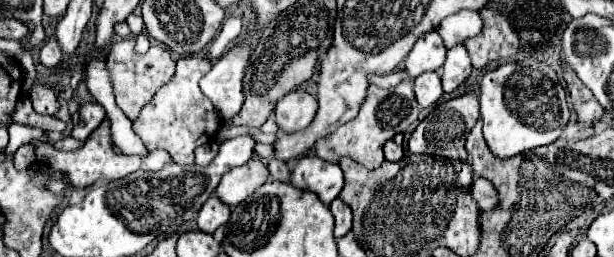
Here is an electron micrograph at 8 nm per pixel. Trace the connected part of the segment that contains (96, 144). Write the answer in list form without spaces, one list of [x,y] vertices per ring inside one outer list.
[[[105,117],[105,121],[89,135],[89,139],[83,143],[81,149],[75,149],[75,151],[57,151],[53,149],[53,145],[49,143],[43,143],[39,139],[31,141],[33,149],[35,149],[35,157],[39,163],[45,163],[49,165],[53,171],[63,171],[71,183],[75,183],[75,187],[89,187],[97,181],[115,181],[119,177],[125,177],[125,175],[131,175],[139,169],[141,165],[141,157],[129,157],[129,155],[117,155],[113,151],[113,139],[111,139],[111,121]]]

